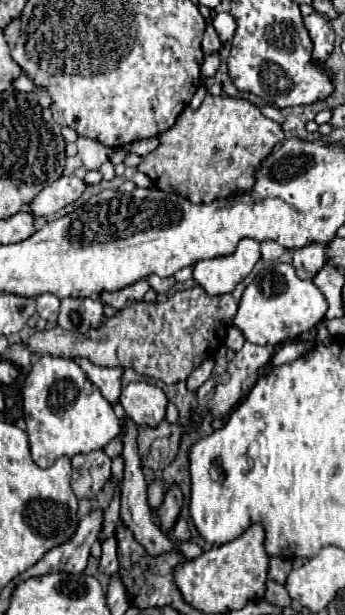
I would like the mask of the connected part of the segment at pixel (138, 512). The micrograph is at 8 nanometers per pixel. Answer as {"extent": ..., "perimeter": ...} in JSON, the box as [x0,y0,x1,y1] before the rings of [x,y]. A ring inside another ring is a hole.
{"extent":[120,418,202,560],"perimeter":[[[128,418],[128,424],[126,424],[126,436],[122,438],[124,440],[124,480],[122,480],[122,508],[120,508],[120,518],[124,524],[128,524],[128,528],[132,530],[132,534],[136,536],[136,540],[140,540],[140,544],[144,544],[144,548],[148,548],[148,552],[152,552],[152,556],[158,556],[160,552],[170,552],[172,548],[180,548],[180,552],[192,560],[192,558],[198,558],[202,554],[202,548],[194,542],[176,542],[172,540],[170,536],[166,536],[160,526],[154,522],[152,518],[152,510],[148,506],[148,500],[146,500],[146,480],[142,476],[142,466],[140,466],[140,458],[138,458],[138,452],[136,452],[136,424]]]}

